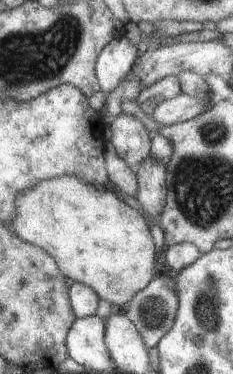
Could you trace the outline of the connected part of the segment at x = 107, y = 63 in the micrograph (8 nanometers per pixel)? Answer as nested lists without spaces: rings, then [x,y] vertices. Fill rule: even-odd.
[[[116,38],[104,46],[96,60],[95,75],[101,91],[108,93],[116,90],[124,76],[135,67],[138,58],[137,46],[126,38]]]

